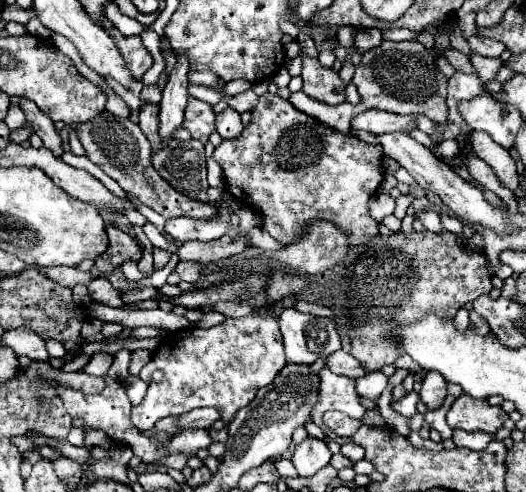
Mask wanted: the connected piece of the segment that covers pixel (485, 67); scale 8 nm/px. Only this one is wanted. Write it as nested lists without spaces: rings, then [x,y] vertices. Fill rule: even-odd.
[[[471,55],[471,63],[473,63],[477,75],[483,79],[483,83],[495,79],[497,71],[503,65],[503,61],[499,57],[497,59],[487,59],[487,57],[479,57],[479,55]]]

